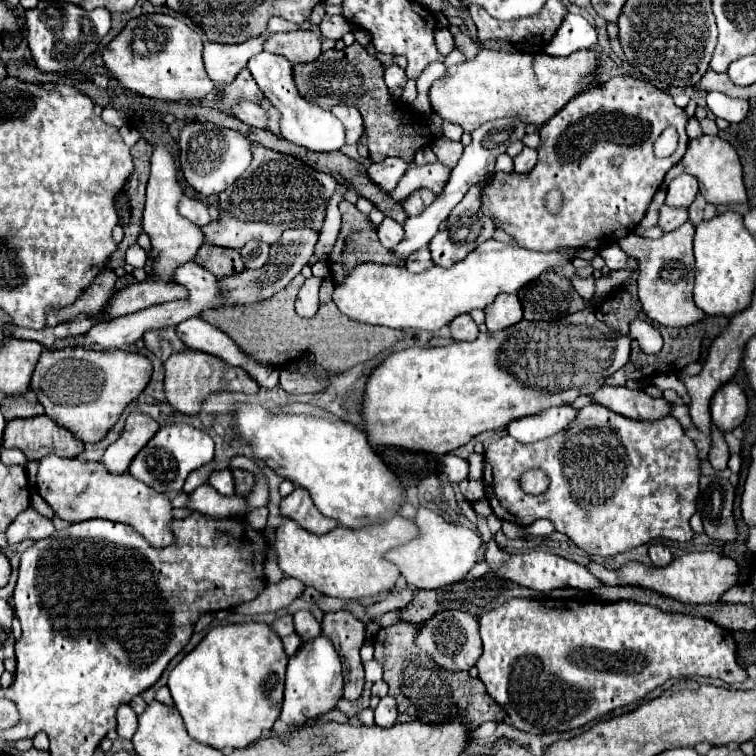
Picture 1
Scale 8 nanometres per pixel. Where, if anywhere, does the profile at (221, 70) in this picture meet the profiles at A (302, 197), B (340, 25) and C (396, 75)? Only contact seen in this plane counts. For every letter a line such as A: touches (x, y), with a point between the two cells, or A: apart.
A: apart
B: apart
C: apart

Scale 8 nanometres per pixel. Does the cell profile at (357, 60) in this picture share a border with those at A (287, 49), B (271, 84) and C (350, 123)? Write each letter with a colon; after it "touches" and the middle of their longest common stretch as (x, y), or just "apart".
A: touches (309, 61)
B: touches (304, 96)
C: touches (356, 109)

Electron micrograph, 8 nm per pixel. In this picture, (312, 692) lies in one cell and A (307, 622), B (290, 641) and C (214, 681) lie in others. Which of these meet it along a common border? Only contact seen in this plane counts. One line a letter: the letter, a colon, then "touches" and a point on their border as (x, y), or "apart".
A: touches (312, 639)
B: touches (296, 651)
C: touches (283, 689)

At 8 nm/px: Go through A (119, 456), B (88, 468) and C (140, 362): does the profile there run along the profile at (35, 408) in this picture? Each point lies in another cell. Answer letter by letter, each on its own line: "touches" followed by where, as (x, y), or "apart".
A: apart
B: apart
C: touches (38, 400)

